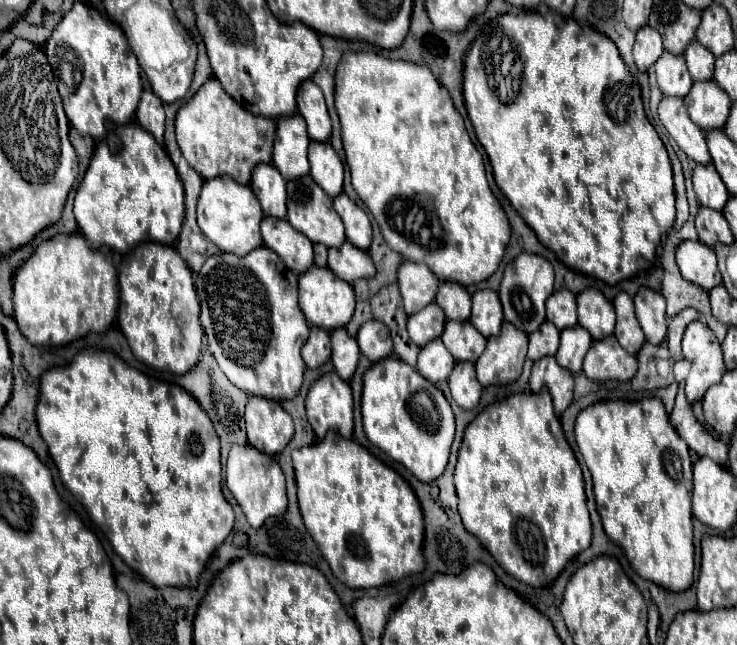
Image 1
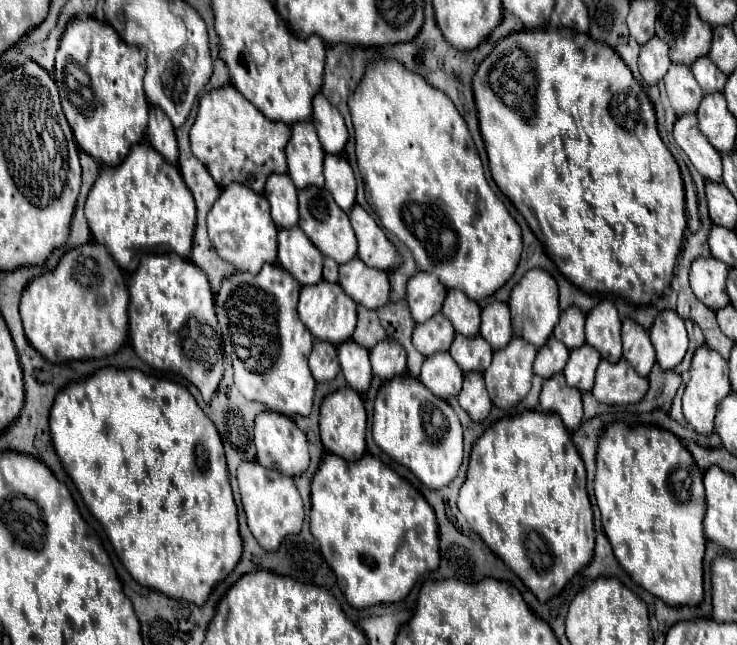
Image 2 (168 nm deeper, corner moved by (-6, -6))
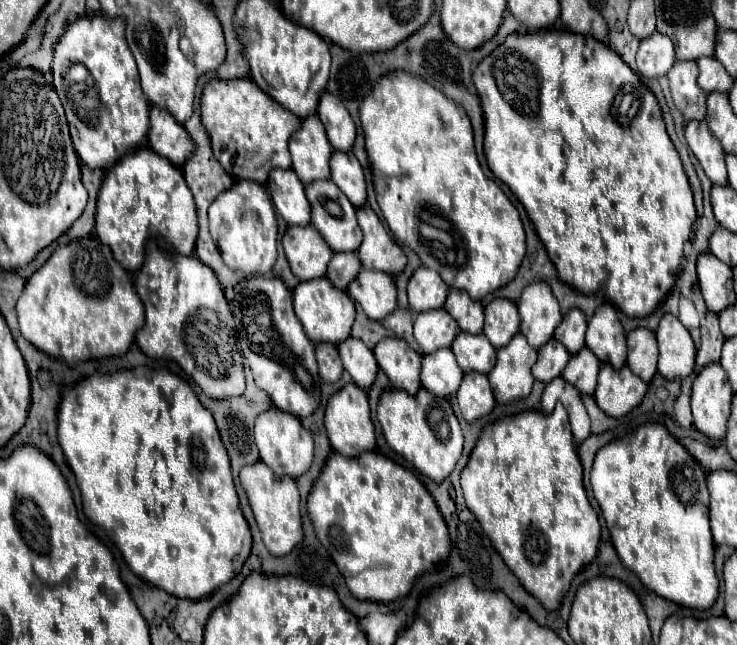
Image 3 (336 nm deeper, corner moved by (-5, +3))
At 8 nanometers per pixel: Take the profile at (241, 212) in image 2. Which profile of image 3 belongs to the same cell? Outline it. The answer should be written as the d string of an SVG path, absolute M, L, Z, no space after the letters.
M237 181L219 195L209 209L209 229L227 267L253 275L269 275L277 261L277 217L273 203L263 185L253 181Z

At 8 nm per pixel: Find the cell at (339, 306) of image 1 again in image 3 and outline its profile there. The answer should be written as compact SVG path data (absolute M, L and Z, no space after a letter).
M327 277L299 283L293 291L293 305L295 305L297 317L303 325L303 331L311 343L339 345L339 341L345 341L349 337L349 331L351 331L351 325L355 319L355 305L351 301L351 297L345 291L335 289Z

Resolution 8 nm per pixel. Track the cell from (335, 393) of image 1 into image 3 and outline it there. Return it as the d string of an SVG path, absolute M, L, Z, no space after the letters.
M349 383L341 391L337 391L327 403L325 429L329 435L331 447L345 457L359 457L363 451L373 451L375 449L375 425L371 421L367 393L359 389L355 383Z

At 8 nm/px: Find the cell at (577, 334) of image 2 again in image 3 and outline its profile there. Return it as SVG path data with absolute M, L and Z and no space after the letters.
M571 309L555 329L555 339L565 345L565 349L575 355L579 349L585 347L585 331L587 331L587 317L579 309Z

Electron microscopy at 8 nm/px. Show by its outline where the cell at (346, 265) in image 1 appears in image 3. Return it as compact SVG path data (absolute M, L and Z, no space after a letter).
M361 269L357 279L349 285L349 295L359 301L365 315L373 321L381 321L387 313L397 309L397 287L391 275L381 271Z

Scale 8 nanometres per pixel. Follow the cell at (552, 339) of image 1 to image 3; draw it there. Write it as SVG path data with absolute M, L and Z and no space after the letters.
M551 339L551 341L539 351L539 359L537 359L537 363L533 365L533 375L535 375L535 379L541 381L541 383L547 383L547 381L553 381L555 377L561 377L561 371L565 369L569 357L571 357L571 355L567 353L567 349L565 349L559 341Z

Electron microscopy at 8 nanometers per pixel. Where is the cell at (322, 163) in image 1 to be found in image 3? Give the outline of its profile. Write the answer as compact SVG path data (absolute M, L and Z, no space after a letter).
M335 151L331 157L331 181L349 197L349 201L359 209L367 201L365 173L357 157L349 153Z

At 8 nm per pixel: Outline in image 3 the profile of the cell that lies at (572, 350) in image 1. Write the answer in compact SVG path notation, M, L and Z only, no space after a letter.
M583 347L577 355L571 355L567 369L563 371L563 379L573 385L581 395L593 395L599 369L599 359L591 353L591 349Z

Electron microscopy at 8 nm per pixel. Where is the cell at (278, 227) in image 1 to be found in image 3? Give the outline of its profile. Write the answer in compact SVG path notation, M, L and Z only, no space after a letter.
M311 225L289 227L283 237L283 249L291 271L301 281L325 277L327 265L333 257L329 245L323 241L323 237L319 237L317 229Z

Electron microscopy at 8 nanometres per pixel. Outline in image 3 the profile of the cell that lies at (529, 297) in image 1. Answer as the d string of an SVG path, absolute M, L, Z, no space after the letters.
M535 281L525 287L517 301L521 315L521 333L527 337L533 349L541 349L551 337L559 321L563 319L559 303L545 283Z

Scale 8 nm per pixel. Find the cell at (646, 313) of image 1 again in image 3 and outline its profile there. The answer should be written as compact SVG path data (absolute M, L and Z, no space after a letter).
M667 313L659 321L655 335L659 343L659 373L667 381L689 377L695 369L695 343L681 321Z

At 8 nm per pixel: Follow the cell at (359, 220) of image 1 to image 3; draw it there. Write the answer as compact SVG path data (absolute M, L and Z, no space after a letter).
M367 205L357 209L359 227L363 231L363 243L359 247L359 259L365 269L383 271L387 275L403 273L407 265L407 257L403 249L393 241L387 233L375 211Z

